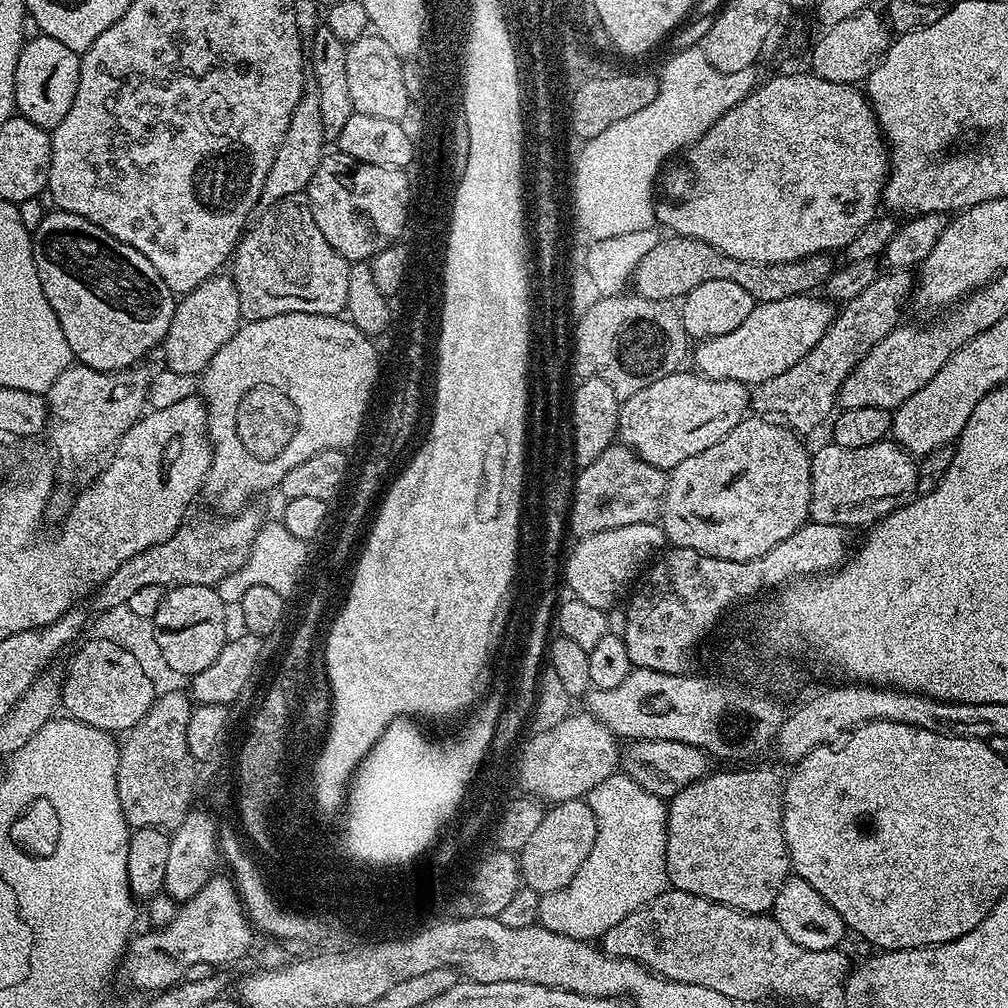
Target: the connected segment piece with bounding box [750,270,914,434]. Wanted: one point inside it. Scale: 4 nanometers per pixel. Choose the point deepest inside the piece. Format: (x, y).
(803, 396)

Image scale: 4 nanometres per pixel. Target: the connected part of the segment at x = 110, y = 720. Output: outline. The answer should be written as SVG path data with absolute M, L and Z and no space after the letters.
M90 638L73 654L72 661L66 665L60 688L60 704L71 719L113 734L127 733L140 722L156 697L134 655L115 642L97 638Z

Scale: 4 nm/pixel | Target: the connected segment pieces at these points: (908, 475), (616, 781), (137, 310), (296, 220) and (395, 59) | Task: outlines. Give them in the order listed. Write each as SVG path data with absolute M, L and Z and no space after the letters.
M891 439L874 442L874 446L858 446L858 450L825 442L817 452L811 453L811 458L808 514L813 524L863 529L898 510L917 495L917 461Z
M613 774L586 797L596 819L594 846L578 874L562 890L540 897L538 923L554 934L575 940L599 941L622 918L649 904L669 887L666 870L668 805L650 794L627 774Z
M49 211L32 233L31 256L42 282L42 294L46 294L52 312L58 314L62 334L66 334L66 342L70 342L70 350L79 363L99 372L131 368L139 365L139 360L155 344L157 347L170 330L178 300L170 286L166 286L162 274L150 266L146 254L134 250L134 246L126 246L126 242L118 242L118 238L106 234L106 230L94 226L94 222L78 214Z
M290 194L290 198L263 209L255 220L241 235L230 261L241 317L245 321L261 320L287 312L340 316L348 307L350 261L338 254L318 230L307 195Z
M365 34L347 45L346 79L350 85L350 102L353 112L374 114L378 118L400 120L406 110L409 94L403 80L400 58L383 38Z

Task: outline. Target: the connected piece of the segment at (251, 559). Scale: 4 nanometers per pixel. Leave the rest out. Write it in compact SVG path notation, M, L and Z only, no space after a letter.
M282 522L265 523L243 564L220 580L216 586L219 596L226 604L238 604L243 594L252 585L260 584L289 597L300 576L300 566L306 562L307 543L286 530Z

